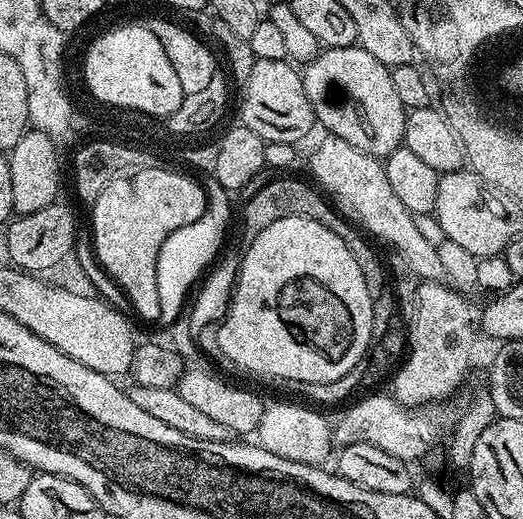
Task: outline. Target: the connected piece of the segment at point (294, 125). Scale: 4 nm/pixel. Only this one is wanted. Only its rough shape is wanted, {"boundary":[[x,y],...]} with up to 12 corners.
{"boundary":[[255,60],[242,120],[267,142],[297,145],[316,124],[301,71]]}

